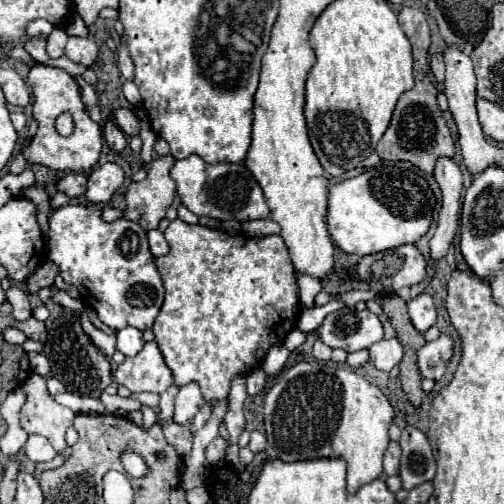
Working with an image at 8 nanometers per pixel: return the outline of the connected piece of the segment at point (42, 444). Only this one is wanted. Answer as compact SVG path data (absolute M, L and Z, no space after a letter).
M37 434L29 436L29 440L27 440L27 444L25 444L25 454L27 454L35 464L51 462L51 460L57 456L57 452L55 452L55 448L49 444L49 440L43 438L43 436L37 436Z

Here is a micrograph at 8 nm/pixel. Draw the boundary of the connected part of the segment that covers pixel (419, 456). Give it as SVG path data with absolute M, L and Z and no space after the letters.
M407 426L403 430L399 444L403 450L401 472L399 472L403 480L403 488L411 490L419 486L421 482L433 480L435 478L435 456L433 456L427 436L419 428Z

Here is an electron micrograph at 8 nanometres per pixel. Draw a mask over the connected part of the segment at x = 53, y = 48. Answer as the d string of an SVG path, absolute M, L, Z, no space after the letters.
M55 28L49 34L49 38L47 38L47 54L49 54L49 58L59 58L59 56L65 54L67 38L69 36L65 34L65 30L59 30L59 28Z

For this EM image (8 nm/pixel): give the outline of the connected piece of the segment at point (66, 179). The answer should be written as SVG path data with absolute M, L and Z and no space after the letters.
M67 174L57 182L57 190L65 192L67 196L83 196L87 190L87 176L85 174Z

